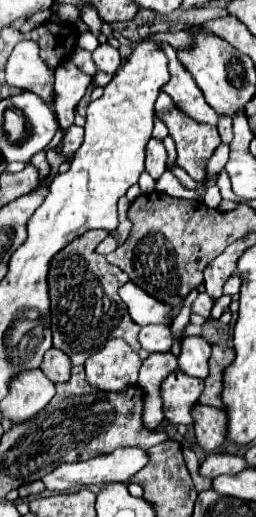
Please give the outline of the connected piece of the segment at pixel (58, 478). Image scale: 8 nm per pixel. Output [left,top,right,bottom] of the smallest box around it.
[41,446,148,490]

